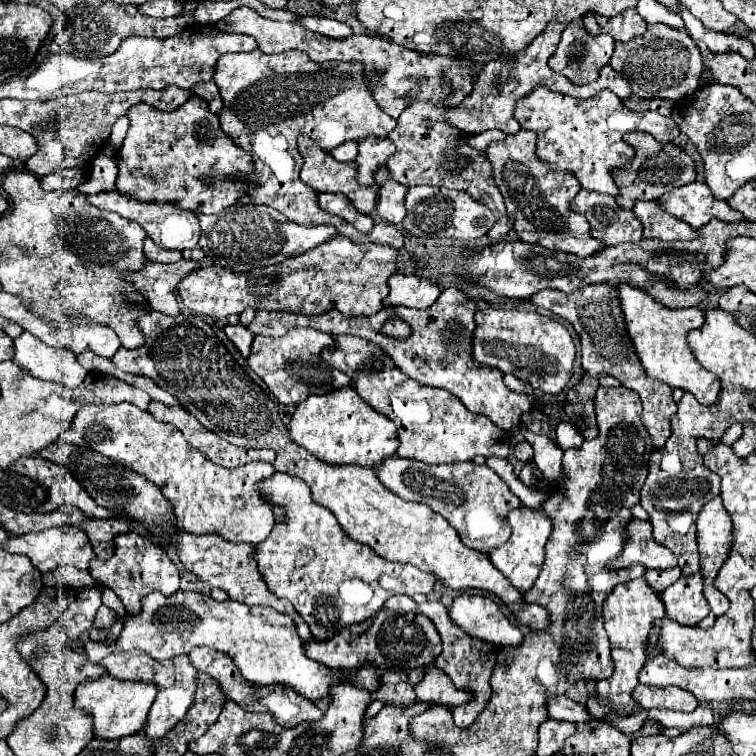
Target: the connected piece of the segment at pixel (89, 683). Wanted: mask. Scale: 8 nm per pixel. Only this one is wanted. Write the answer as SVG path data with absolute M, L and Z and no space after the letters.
M108 674L100 680L86 680L76 688L74 706L86 710L94 720L94 738L98 740L120 740L124 736L142 730L148 710L156 698L156 688L150 682L122 682Z

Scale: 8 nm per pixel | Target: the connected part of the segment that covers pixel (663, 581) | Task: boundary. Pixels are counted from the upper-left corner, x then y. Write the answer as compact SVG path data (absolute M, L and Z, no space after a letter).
M678 566L668 568L668 570L654 570L654 568L650 568L650 570L646 570L644 578L646 578L646 582L650 582L654 586L654 590L662 592L662 590L666 590L670 584L674 584L680 578L680 572L682 570Z

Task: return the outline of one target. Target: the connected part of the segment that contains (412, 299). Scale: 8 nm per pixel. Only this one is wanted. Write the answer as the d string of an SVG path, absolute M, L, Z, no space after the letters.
M394 274L390 278L390 294L382 306L408 306L408 308L428 308L440 296L440 288L432 284L424 274Z

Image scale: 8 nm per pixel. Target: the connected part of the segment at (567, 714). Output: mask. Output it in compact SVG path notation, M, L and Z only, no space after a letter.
M568 696L552 698L550 700L550 706L548 706L548 714L554 720L566 720L566 722L574 722L574 724L586 722L590 718L588 712L586 712L586 708L580 706L580 704L576 704Z

